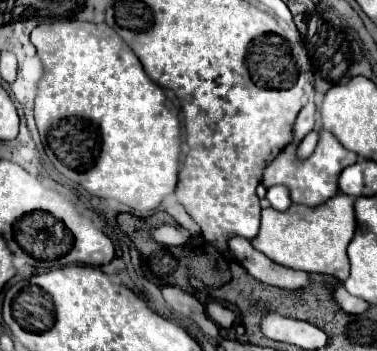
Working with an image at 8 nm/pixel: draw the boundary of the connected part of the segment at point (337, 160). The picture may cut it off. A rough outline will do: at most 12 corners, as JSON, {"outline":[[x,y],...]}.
{"outline":[[325,128],[311,158],[289,144],[263,184],[285,184],[293,202],[315,206],[337,194],[339,172],[357,162]]}

